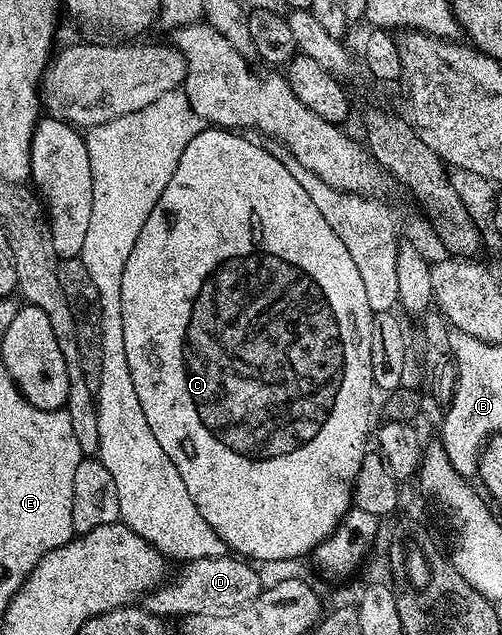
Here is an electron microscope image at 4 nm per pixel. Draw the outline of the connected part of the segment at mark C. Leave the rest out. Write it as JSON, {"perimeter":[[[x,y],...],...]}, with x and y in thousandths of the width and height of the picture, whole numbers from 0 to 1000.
{"perimeter":[[[408,198],[388,217],[373,227],[365,236],[363,247],[357,249],[355,265],[341,276],[341,283],[325,306],[317,307],[317,315],[309,328],[301,331],[299,342],[287,350],[285,359],[277,364],[277,372],[269,376],[267,392],[261,400],[253,400],[253,419],[245,419],[245,450],[243,450],[243,498],[245,498],[245,534],[247,550],[253,554],[253,572],[261,583],[261,597],[269,602],[269,627],[277,627],[277,635],[285,639],[285,649],[293,655],[293,671],[301,671],[301,683],[309,683],[317,702],[325,702],[325,715],[349,728],[357,740],[357,753],[365,765],[373,765],[373,778],[380,778],[380,791],[396,803],[404,816],[420,827],[420,835],[444,847],[450,865],[474,877],[496,885],[512,882],[584,882],[590,876],[614,877],[625,863],[633,863],[641,854],[671,833],[675,822],[687,814],[705,792],[705,762],[715,746],[717,731],[731,710],[731,701],[739,693],[739,674],[735,680],[735,641],[743,636],[743,617],[747,606],[739,589],[739,532],[743,531],[743,499],[747,493],[739,482],[731,482],[731,461],[723,452],[723,438],[715,431],[715,424],[707,419],[707,411],[699,408],[699,400],[691,395],[691,387],[683,387],[683,380],[675,376],[675,369],[659,362],[659,356],[645,346],[643,337],[635,337],[627,318],[620,318],[620,306],[596,293],[588,274],[580,274],[576,258],[560,254],[556,247],[542,246],[528,233],[518,233],[504,220],[494,220],[494,213],[474,211],[464,205],[450,205],[430,198]]]}

